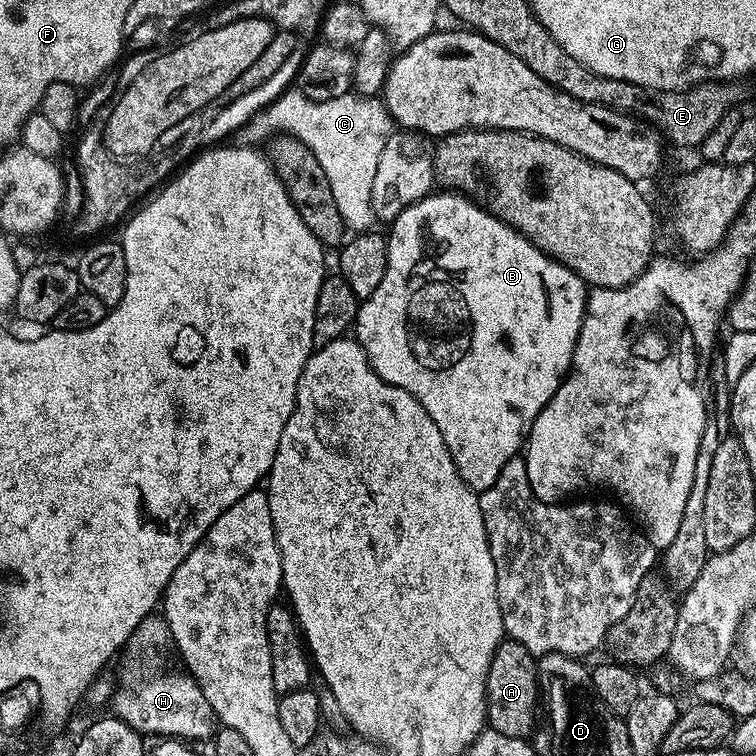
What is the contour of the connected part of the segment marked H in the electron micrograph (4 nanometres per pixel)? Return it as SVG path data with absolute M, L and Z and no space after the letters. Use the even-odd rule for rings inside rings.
M153 614L138 622L134 634L126 645L126 652L132 657L125 662L124 669L120 672L120 684L118 680L118 687L110 701L111 711L119 720L126 722L126 726L140 733L141 737L176 736L185 742L208 740L217 731L218 717L213 712L210 702L206 702L206 694L202 694L200 685L194 677L187 671L175 672L174 669L167 668L168 648L170 652L172 647L172 631L169 630L163 615Z

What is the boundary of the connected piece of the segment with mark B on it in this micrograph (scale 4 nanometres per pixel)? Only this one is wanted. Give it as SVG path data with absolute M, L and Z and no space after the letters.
M436 190L423 196L418 202L406 206L398 218L391 221L388 237L388 261L386 274L382 274L382 282L370 298L366 298L356 309L354 339L364 348L368 365L376 371L378 378L388 384L406 390L422 407L430 418L434 418L434 426L442 433L442 442L446 442L446 450L450 450L450 458L456 467L456 473L479 494L490 490L494 482L498 482L498 474L502 474L502 466L521 455L527 441L528 432L534 426L534 418L542 414L546 402L554 398L560 381L568 374L574 358L574 346L578 342L578 330L582 330L582 318L586 310L589 289L584 281L578 278L566 266L552 260L538 246L534 246L520 232L514 231L506 222L502 222L494 214L480 207L470 196L455 190Z

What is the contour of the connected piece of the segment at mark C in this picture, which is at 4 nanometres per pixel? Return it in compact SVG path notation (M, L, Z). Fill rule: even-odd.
M296 88L287 90L271 105L254 113L241 128L235 131L234 139L236 139L235 143L240 146L260 146L276 133L297 137L316 156L316 160L326 174L338 213L340 213L345 227L352 232L361 232L371 229L376 220L372 208L375 171L378 170L382 150L395 128L396 123L384 106L381 97L360 96L351 92L324 102L314 102Z

